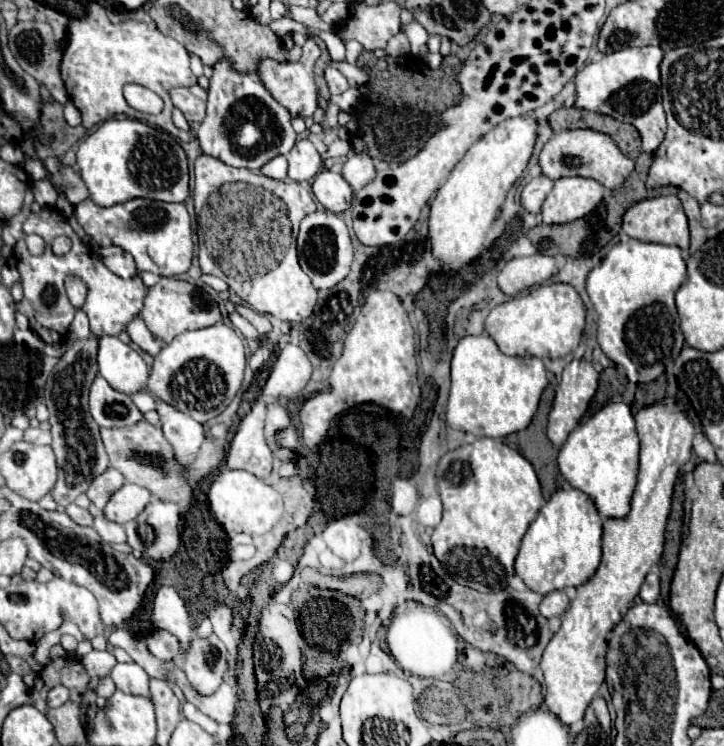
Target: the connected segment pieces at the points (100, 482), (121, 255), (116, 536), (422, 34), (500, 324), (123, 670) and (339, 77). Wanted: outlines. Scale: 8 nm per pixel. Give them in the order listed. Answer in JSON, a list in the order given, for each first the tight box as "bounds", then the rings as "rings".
[{"bounds":[87,467,125,509],"rings":[[[109,467],[105,473],[101,473],[89,487],[87,495],[91,499],[91,503],[99,509],[103,509],[107,505],[107,501],[111,499],[111,495],[115,491],[119,491],[119,487],[125,485],[125,479],[119,471],[115,471],[113,467]]]},{"bounds":[99,247,137,279],"rings":[[[103,247],[103,249],[99,251],[99,257],[101,257],[101,261],[103,261],[115,275],[119,275],[119,277],[123,277],[123,279],[133,279],[133,277],[137,275],[137,265],[135,265],[133,257],[131,257],[127,251],[119,249],[119,247]]]},{"bounds":[95,515,127,543],"rings":[[[103,515],[95,517],[95,531],[101,535],[103,541],[107,543],[127,543],[127,535],[125,529],[117,523],[111,523],[109,519],[105,519]]]},{"bounds":[403,23,429,57],"rings":[[[407,23],[403,33],[409,37],[409,43],[411,43],[411,53],[417,55],[417,57],[425,57],[427,53],[427,39],[429,39],[429,33],[425,31],[425,27],[421,23]]]},{"bounds":[487,283,585,359],"rings":[[[549,283],[541,285],[527,295],[513,297],[501,305],[497,305],[487,321],[487,335],[499,345],[505,355],[517,357],[539,357],[557,359],[571,353],[583,335],[585,329],[585,305],[577,291],[565,283]]]},{"bounds":[111,663,149,697],"rings":[[[117,663],[111,671],[111,679],[123,693],[149,697],[149,677],[137,663]]]},{"bounds":[325,67,349,95],"rings":[[[327,67],[325,69],[325,79],[327,79],[331,95],[339,95],[339,93],[343,93],[349,87],[345,75],[339,69],[335,69],[335,67]]]}]

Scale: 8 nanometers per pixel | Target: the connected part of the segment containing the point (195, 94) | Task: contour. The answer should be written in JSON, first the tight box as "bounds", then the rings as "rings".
{"bounds":[171,87,207,123],"rings":[[[175,87],[171,91],[173,105],[185,115],[185,119],[191,123],[201,123],[205,119],[205,105],[207,105],[207,93],[203,87]]]}

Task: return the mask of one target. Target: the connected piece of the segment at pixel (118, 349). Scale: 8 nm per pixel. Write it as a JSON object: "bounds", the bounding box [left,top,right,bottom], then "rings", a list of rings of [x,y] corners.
{"bounds":[97,337,149,395],"rings":[[[101,337],[97,363],[99,363],[99,373],[117,391],[123,391],[125,395],[135,395],[145,391],[149,375],[145,361],[135,349],[131,349],[117,337]]]}

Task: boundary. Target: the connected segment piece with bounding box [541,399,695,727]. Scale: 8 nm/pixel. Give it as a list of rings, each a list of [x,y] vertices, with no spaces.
[[[665,399],[657,405],[641,409],[635,415],[635,421],[640,439],[640,453],[639,475],[631,499],[631,511],[625,519],[603,521],[601,565],[593,579],[577,587],[577,597],[565,611],[563,625],[545,647],[541,659],[547,687],[545,705],[567,727],[583,719],[585,709],[605,681],[607,635],[631,607],[649,569],[661,559],[673,483],[681,465],[685,465],[691,457],[695,427],[677,399]]]

